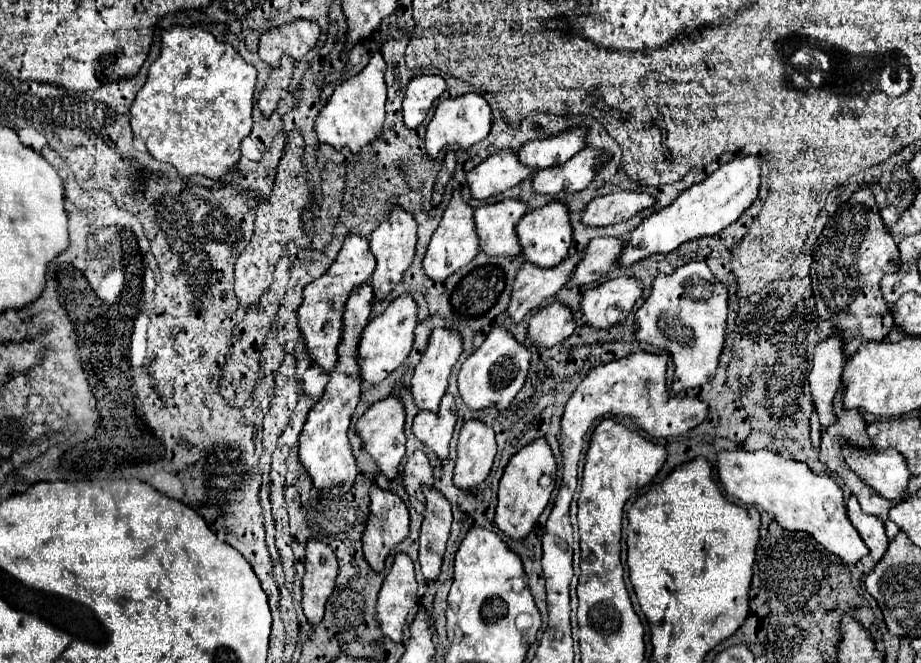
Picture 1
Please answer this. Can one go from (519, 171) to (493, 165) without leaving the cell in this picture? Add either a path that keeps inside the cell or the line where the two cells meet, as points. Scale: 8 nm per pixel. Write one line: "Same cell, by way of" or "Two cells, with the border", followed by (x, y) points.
Same cell, by way of (514, 170)

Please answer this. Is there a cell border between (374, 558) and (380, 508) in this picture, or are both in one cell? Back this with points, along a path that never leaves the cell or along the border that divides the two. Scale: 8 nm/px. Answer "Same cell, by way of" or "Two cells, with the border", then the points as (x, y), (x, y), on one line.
Same cell, by way of (377, 533)

